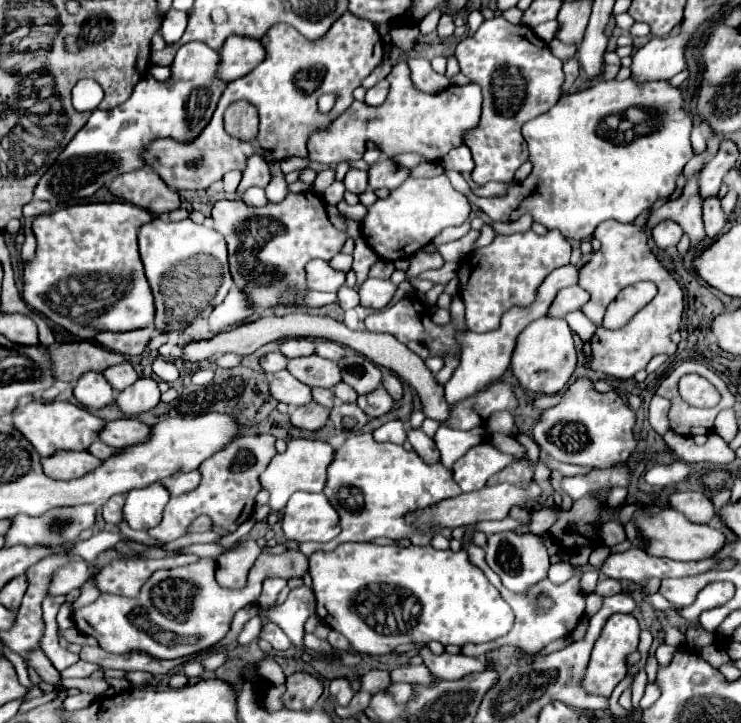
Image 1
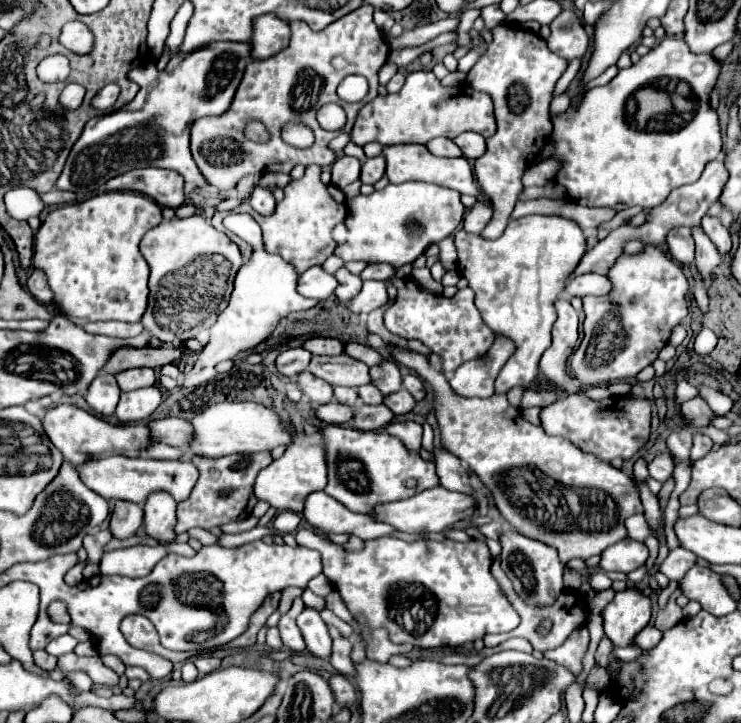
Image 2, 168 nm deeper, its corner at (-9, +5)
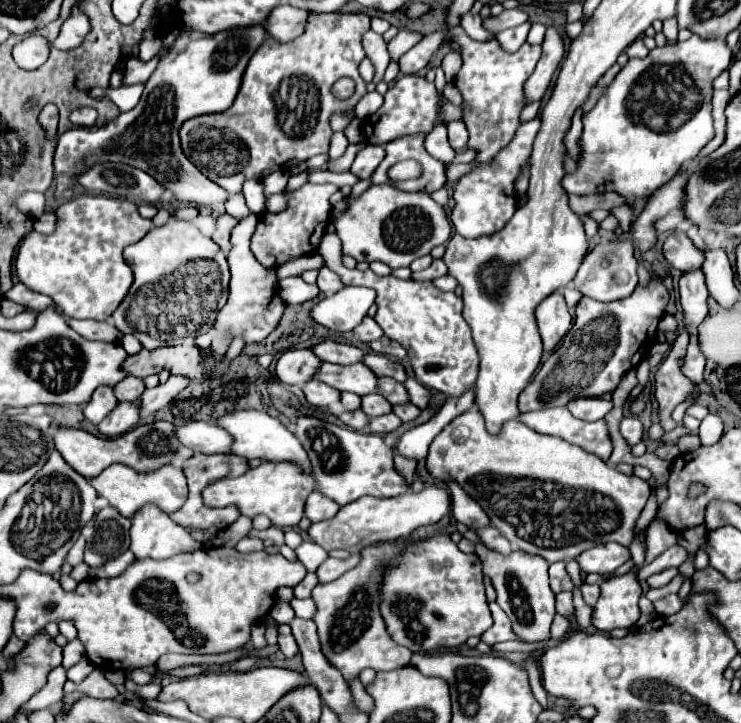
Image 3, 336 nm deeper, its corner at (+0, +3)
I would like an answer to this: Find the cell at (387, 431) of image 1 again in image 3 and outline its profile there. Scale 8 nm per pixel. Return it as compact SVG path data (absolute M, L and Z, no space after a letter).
M396 454L396 456L394 456L394 464L396 464L396 470L402 472L404 482L408 482L408 486L412 486L414 470L416 470L416 462L412 462L412 460L404 460L400 454Z

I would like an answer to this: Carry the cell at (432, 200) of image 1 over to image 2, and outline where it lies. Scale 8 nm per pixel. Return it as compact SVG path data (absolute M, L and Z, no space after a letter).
M403 182L389 184L383 190L375 190L371 196L355 196L349 200L351 218L345 220L349 238L337 246L335 254L343 260L365 260L365 262L389 262L403 266L415 262L433 242L451 236L465 214L461 194L457 190L429 184L429 182Z

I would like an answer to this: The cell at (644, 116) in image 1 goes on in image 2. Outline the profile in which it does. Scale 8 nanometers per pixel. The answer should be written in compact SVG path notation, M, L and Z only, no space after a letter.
M679 38L661 40L649 54L637 64L621 70L609 84L587 90L579 104L571 104L563 114L551 116L553 132L549 140L555 146L551 158L561 162L555 182L567 190L571 202L587 208L625 210L639 206L651 210L659 206L671 190L695 182L705 164L721 152L717 112L709 106L717 74L719 64L713 56L691 54Z

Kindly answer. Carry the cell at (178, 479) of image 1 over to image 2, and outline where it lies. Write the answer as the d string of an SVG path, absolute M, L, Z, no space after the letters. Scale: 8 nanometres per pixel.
M109 456L109 458L91 458L79 466L75 466L83 484L89 486L93 492L101 494L103 498L119 498L119 500L131 500L131 502L145 502L145 498L155 490L169 492L177 502L189 498L197 478L199 470L191 462L181 460L151 460L151 458L129 458L129 456Z

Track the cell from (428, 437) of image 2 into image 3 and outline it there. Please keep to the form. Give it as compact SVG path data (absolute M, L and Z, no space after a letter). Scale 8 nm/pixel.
M428 486L422 492L404 492L402 496L392 498L374 498L374 496L362 496L350 504L340 506L338 514L316 522L308 528L308 538L322 546L326 552L344 548L352 554L358 554L364 546L380 540L392 540L398 536L408 536L412 530L424 526L424 524L436 524L442 516L448 514L448 494L440 486Z

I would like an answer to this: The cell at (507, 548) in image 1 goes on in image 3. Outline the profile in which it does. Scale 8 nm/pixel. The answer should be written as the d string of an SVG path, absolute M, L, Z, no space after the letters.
M478 544L476 554L482 560L484 574L492 580L492 586L498 594L498 606L508 614L512 622L512 632L526 644L546 642L550 638L550 626L556 616L554 592L548 584L548 562L542 556L532 556L526 552L512 552L510 556L502 556Z

